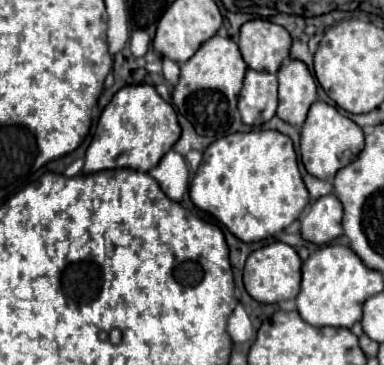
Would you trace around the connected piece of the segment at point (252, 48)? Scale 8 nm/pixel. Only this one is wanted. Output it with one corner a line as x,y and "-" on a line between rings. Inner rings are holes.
247,21
241,27
239,49
249,69
267,71
277,77
281,63
291,51
291,35
285,27
271,21

